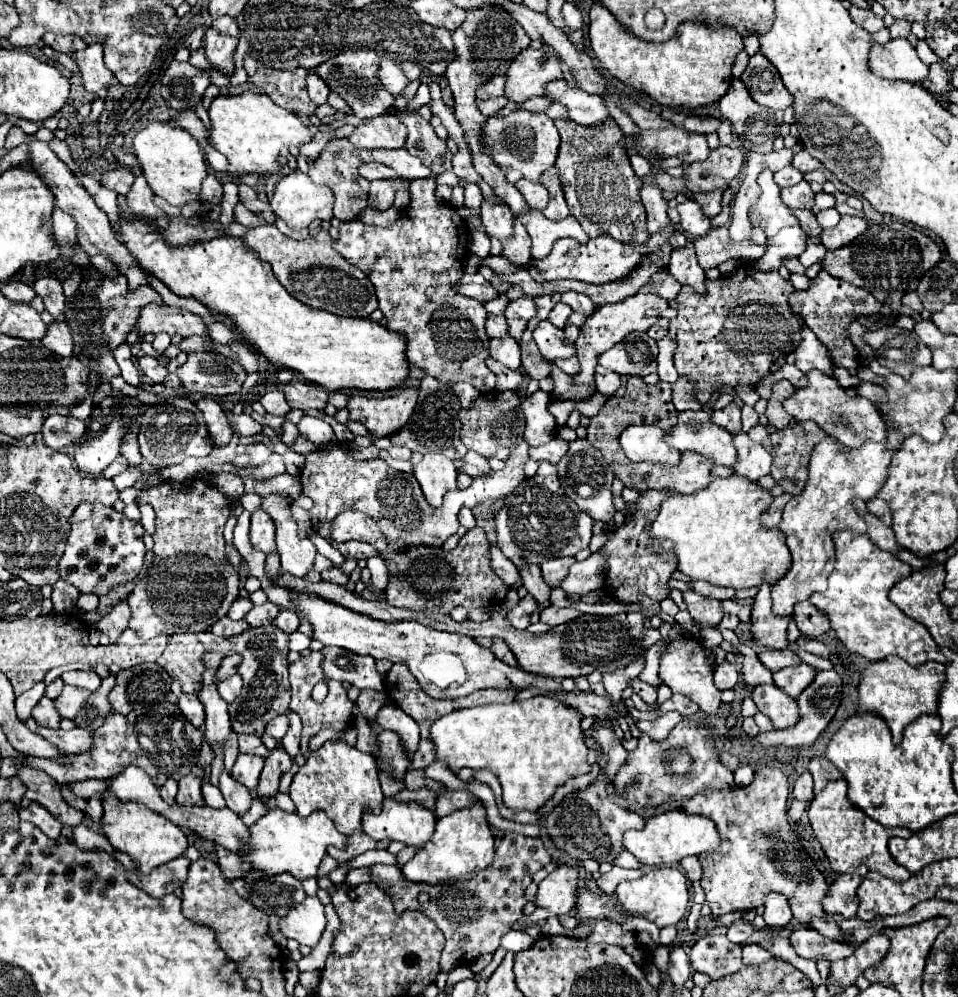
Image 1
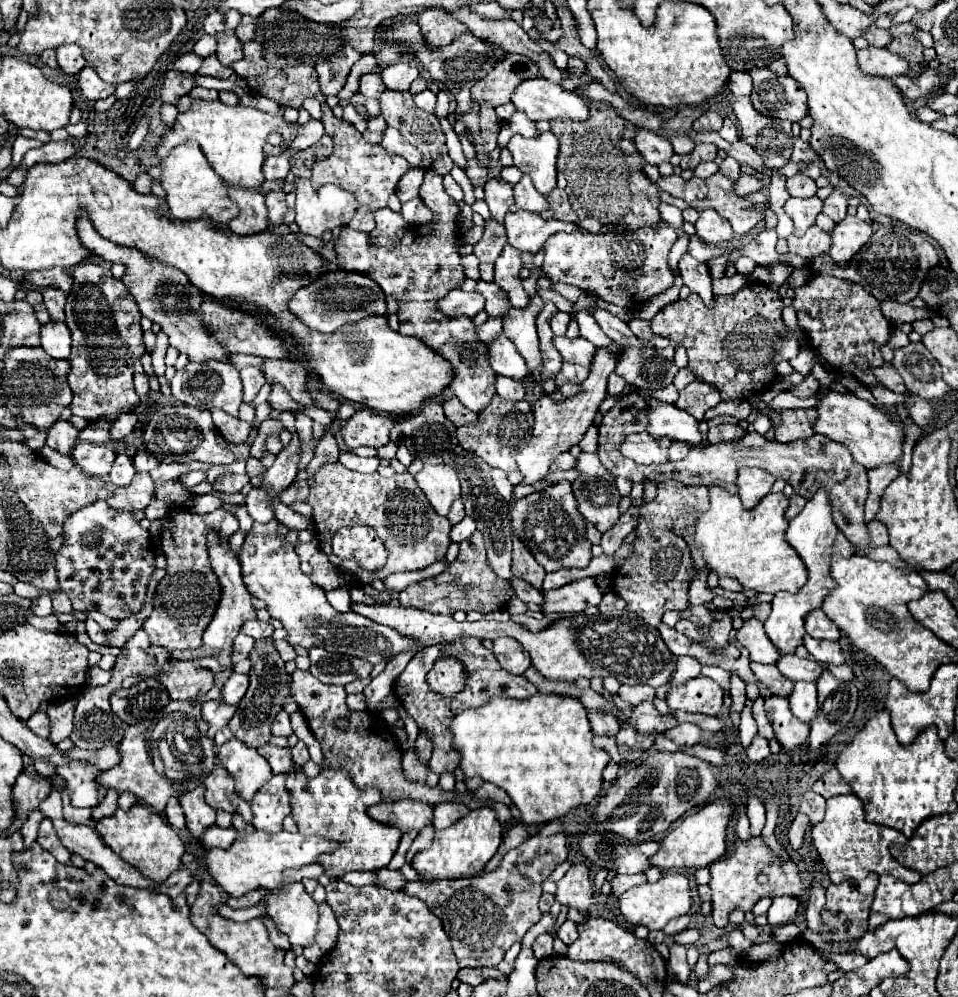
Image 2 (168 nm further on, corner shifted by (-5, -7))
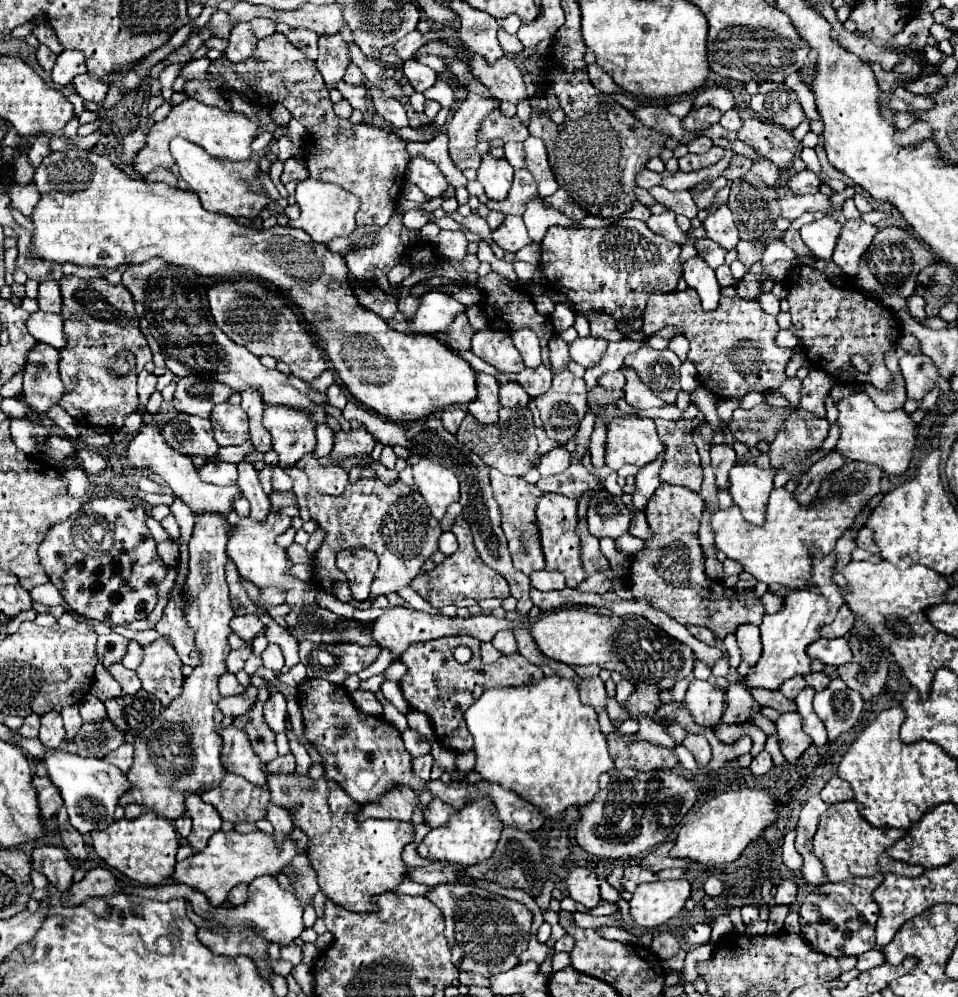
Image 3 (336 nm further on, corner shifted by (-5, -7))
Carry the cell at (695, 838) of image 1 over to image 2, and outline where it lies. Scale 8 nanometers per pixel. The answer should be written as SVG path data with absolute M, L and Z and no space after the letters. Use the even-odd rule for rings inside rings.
M714 801L704 805L700 811L684 817L676 829L672 829L664 841L660 841L660 849L648 857L650 865L660 867L664 871L682 869L682 867L708 867L718 861L726 853L726 825L732 813L730 801Z

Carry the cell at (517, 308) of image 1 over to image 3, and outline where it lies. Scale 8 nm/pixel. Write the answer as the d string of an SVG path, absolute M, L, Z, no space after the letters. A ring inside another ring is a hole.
M520 329L512 335L514 347L520 351L524 365L530 369L536 369L542 361L540 361L540 345L538 345L538 337L534 331L530 329Z

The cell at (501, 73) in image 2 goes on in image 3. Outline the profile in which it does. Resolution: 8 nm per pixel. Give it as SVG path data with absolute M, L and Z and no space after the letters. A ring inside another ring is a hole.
M470 93L466 101L460 103L452 121L448 123L448 153L456 169L478 169L480 153L476 151L478 129L486 115L490 115L500 101L486 99L476 93Z

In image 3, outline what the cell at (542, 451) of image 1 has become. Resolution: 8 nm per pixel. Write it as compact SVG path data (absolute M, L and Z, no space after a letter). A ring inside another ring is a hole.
M556 447L540 457L538 471L542 477L550 477L556 473L562 473L568 465L570 465L570 453L564 447Z

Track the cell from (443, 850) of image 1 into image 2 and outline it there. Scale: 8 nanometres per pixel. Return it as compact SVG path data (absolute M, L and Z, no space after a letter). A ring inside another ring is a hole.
M480 807L480 809L470 811L456 825L452 825L444 831L436 831L434 839L432 839L432 845L414 855L412 867L418 871L422 881L476 877L484 871L486 863L494 857L494 853L498 851L500 841L502 841L502 825L496 819L494 809Z

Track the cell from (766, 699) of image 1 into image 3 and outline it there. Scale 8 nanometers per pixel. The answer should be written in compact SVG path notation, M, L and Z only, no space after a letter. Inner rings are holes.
M786 713L776 721L778 743L784 759L794 763L810 745L812 739L802 731L802 717L798 713Z

